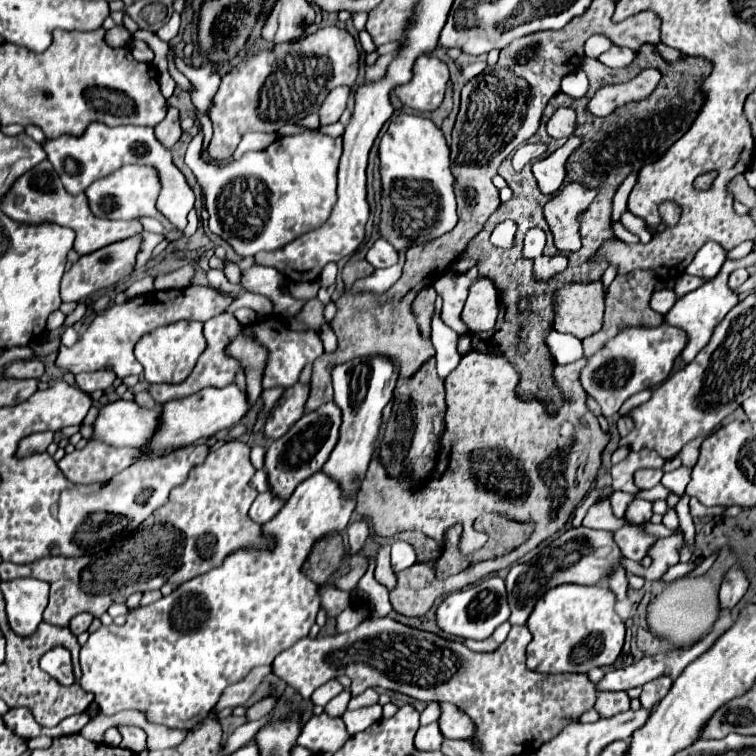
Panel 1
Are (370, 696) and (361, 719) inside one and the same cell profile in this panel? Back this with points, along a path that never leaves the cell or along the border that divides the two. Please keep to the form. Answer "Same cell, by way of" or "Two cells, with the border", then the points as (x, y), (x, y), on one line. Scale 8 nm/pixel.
Two cells, with the border (347, 710), (357, 710), (363, 707), (368, 707), (369, 705), (374, 705), (375, 703), (379, 702)

